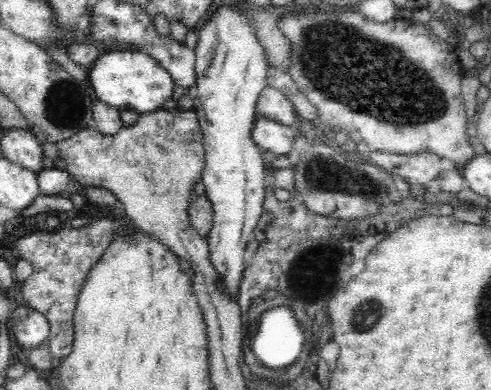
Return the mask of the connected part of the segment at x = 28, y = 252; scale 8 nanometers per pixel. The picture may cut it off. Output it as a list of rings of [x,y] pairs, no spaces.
[[[92,220],[84,228],[64,228],[55,232],[38,232],[26,236],[16,248],[22,258],[32,263],[33,273],[23,282],[21,292],[24,305],[44,313],[50,323],[49,352],[60,362],[68,359],[75,348],[74,310],[78,294],[82,292],[88,274],[102,260],[116,236],[126,234],[126,227],[114,220]]]

